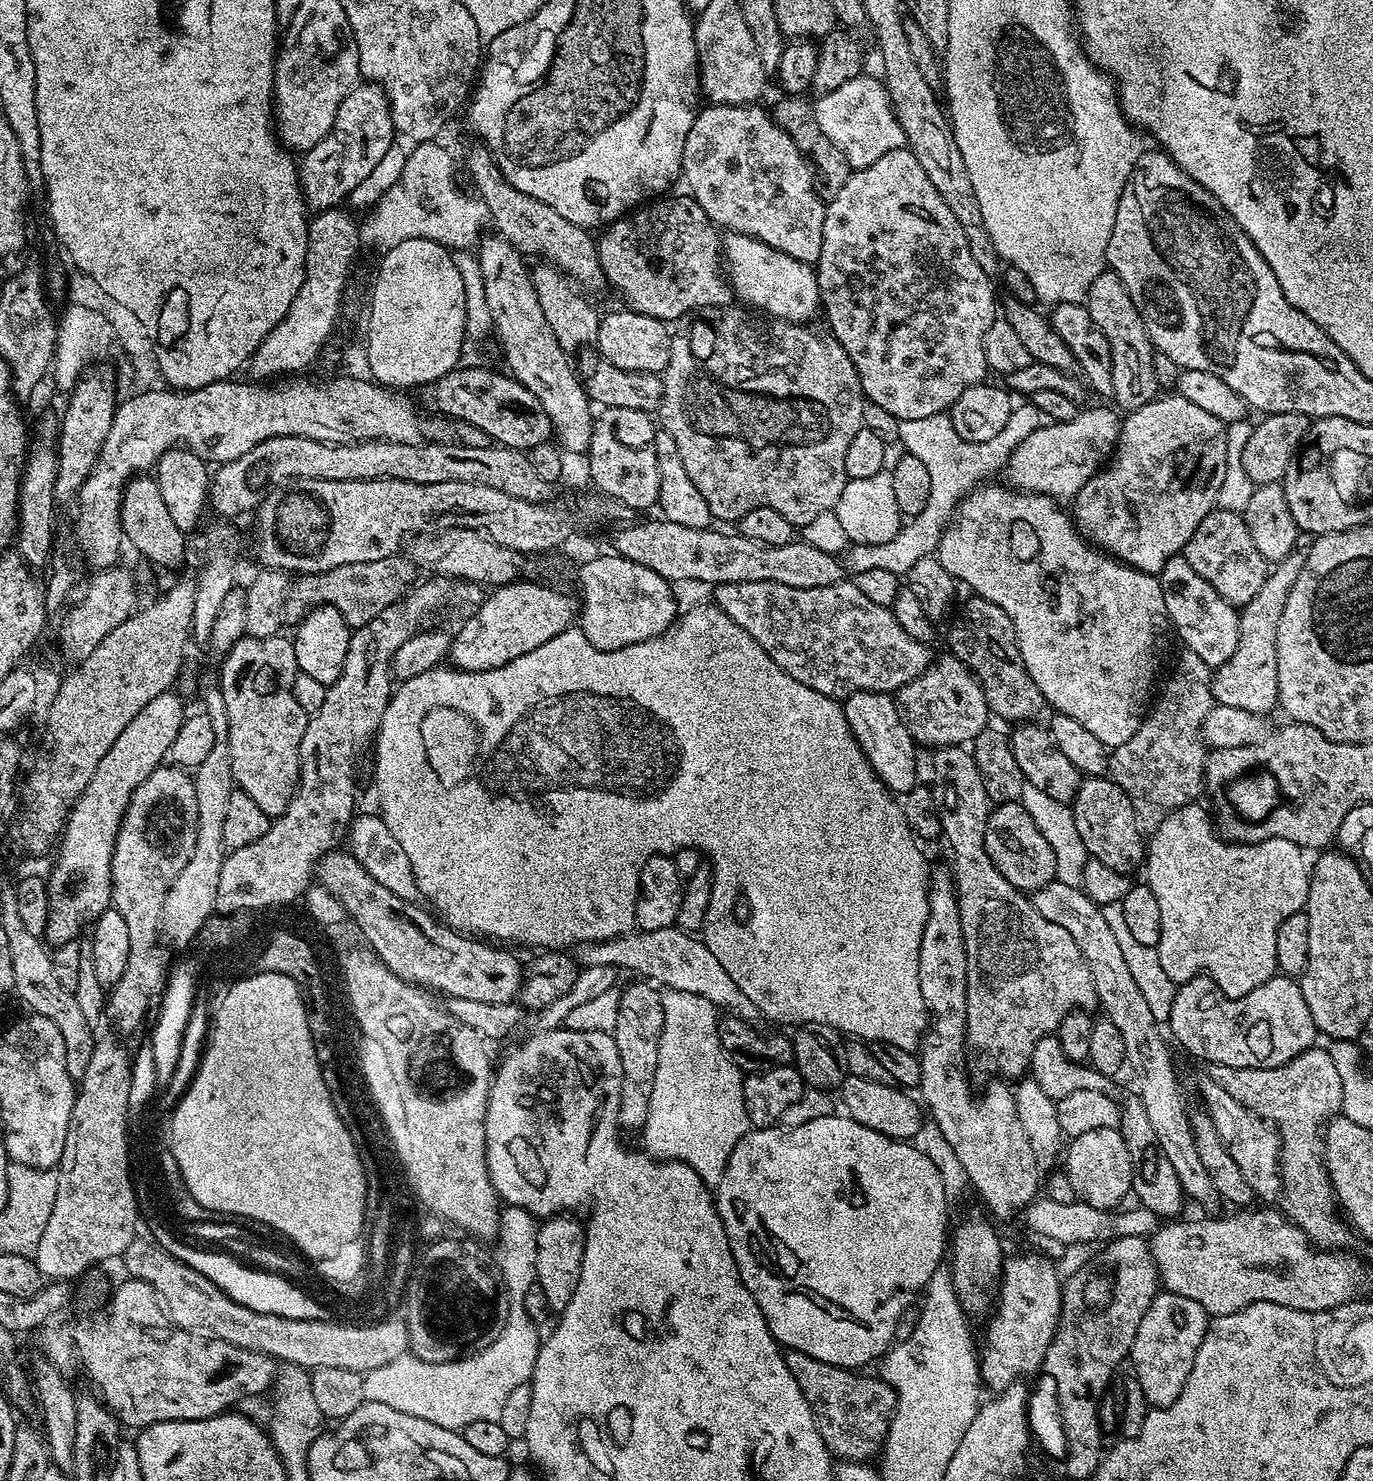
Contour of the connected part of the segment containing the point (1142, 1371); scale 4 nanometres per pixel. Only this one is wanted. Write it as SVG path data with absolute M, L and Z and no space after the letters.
M1161 1291L1152 1299L1130 1353L1130 1364L1136 1367L1134 1379L1142 1386L1142 1394L1152 1408L1170 1406L1178 1394L1182 1394L1182 1386L1186 1386L1186 1378L1190 1378L1190 1370L1194 1370L1194 1358L1206 1338L1209 1323L1206 1309L1190 1298Z

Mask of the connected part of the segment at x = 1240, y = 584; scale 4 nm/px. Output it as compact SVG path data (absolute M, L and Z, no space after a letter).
M1219 506L1198 522L1198 530L1194 530L1182 554L1190 566L1194 566L1194 570L1198 570L1198 574L1202 574L1202 578L1206 578L1206 582L1210 582L1210 586L1214 586L1214 590L1218 590L1218 594L1222 594L1222 598L1237 610L1262 590L1262 582L1266 582L1270 571L1269 560L1258 554L1254 541L1250 539L1243 515Z

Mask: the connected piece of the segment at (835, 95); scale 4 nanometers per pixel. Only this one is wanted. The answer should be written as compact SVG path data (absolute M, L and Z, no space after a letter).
M861 74L850 78L850 82L843 83L833 92L823 93L814 107L822 134L846 154L846 162L850 162L854 170L868 168L878 162L882 154L905 147L903 128L895 116L887 89L877 77Z

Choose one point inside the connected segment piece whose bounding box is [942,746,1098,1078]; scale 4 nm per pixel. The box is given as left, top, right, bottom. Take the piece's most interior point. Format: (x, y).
(1024, 974)

